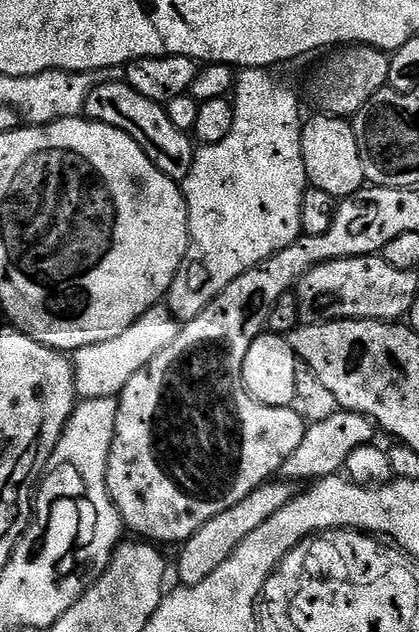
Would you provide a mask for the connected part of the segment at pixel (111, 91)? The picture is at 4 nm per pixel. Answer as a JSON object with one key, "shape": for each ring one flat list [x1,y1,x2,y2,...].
{"shape":[[106,82,95,85,90,90,89,98,85,102,83,115,87,119,114,126,122,130,122,134,130,134,138,146,166,174,171,180,182,182,186,174,190,174,190,166,196,157,197,145,189,133,176,129,174,122,170,122,170,114,167,107,158,102,150,102,150,98,138,94,127,82]]}

